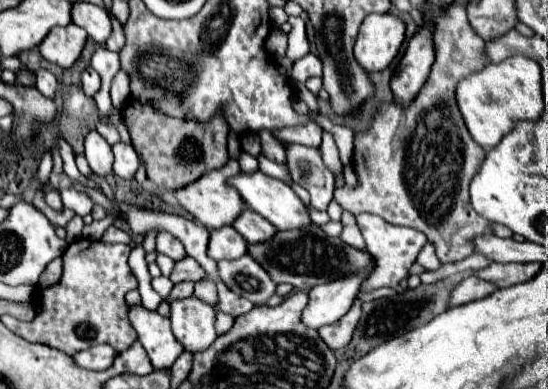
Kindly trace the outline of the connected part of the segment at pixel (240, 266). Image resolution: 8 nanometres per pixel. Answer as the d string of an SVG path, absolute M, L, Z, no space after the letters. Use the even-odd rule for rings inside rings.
M246 255L234 261L218 261L218 277L232 293L254 305L262 305L276 289L276 283L264 273L264 269L260 269L260 263Z

